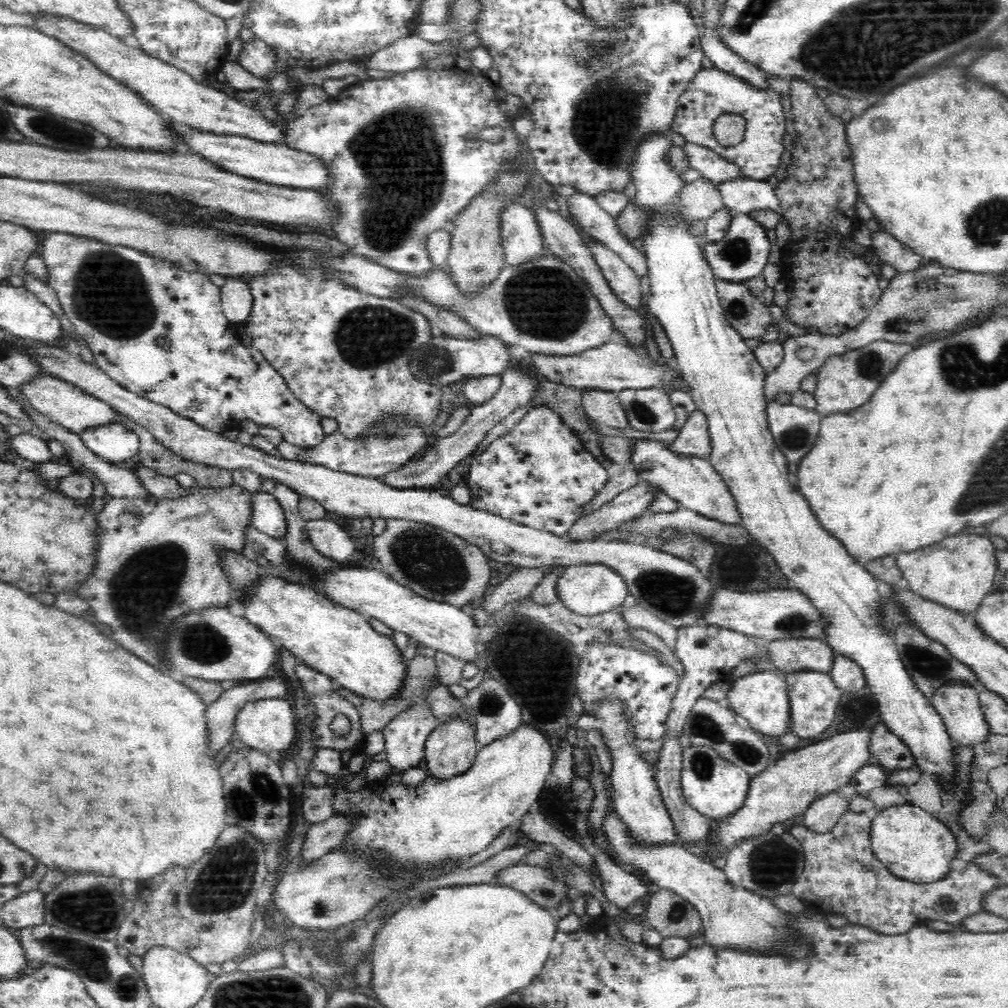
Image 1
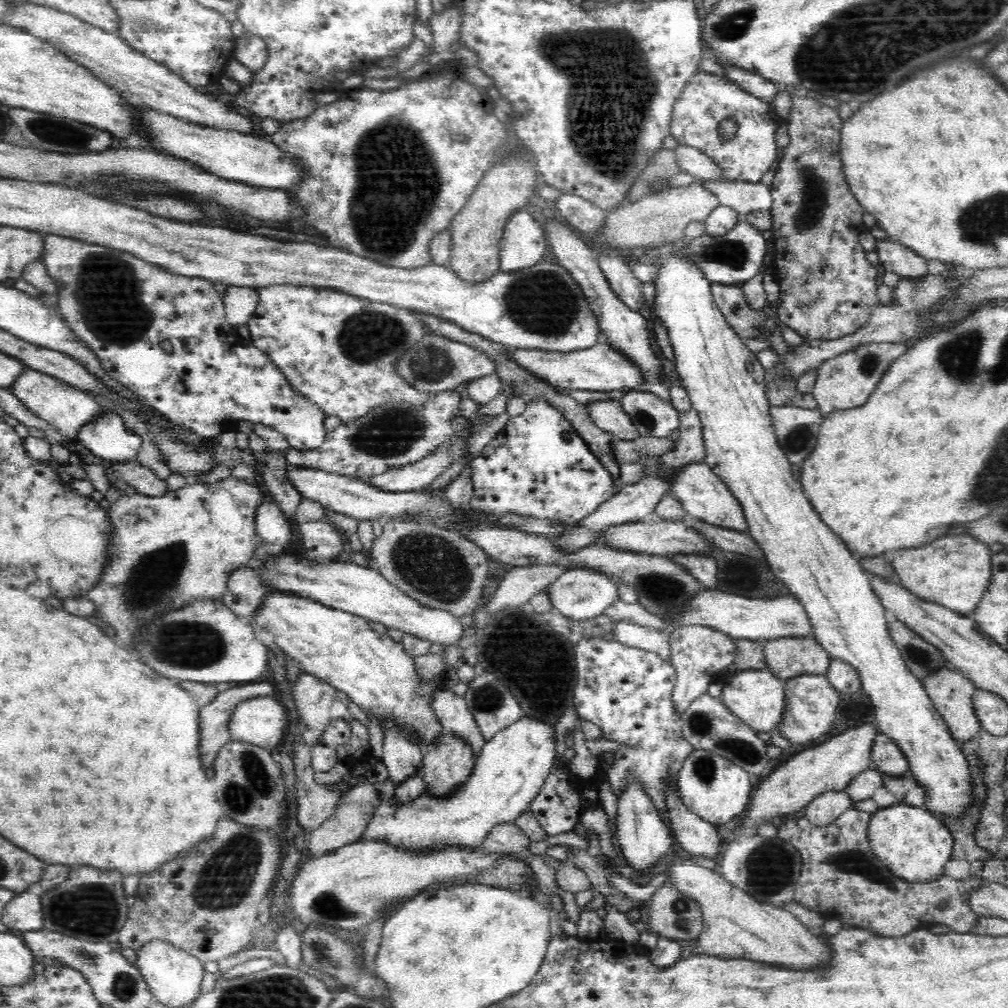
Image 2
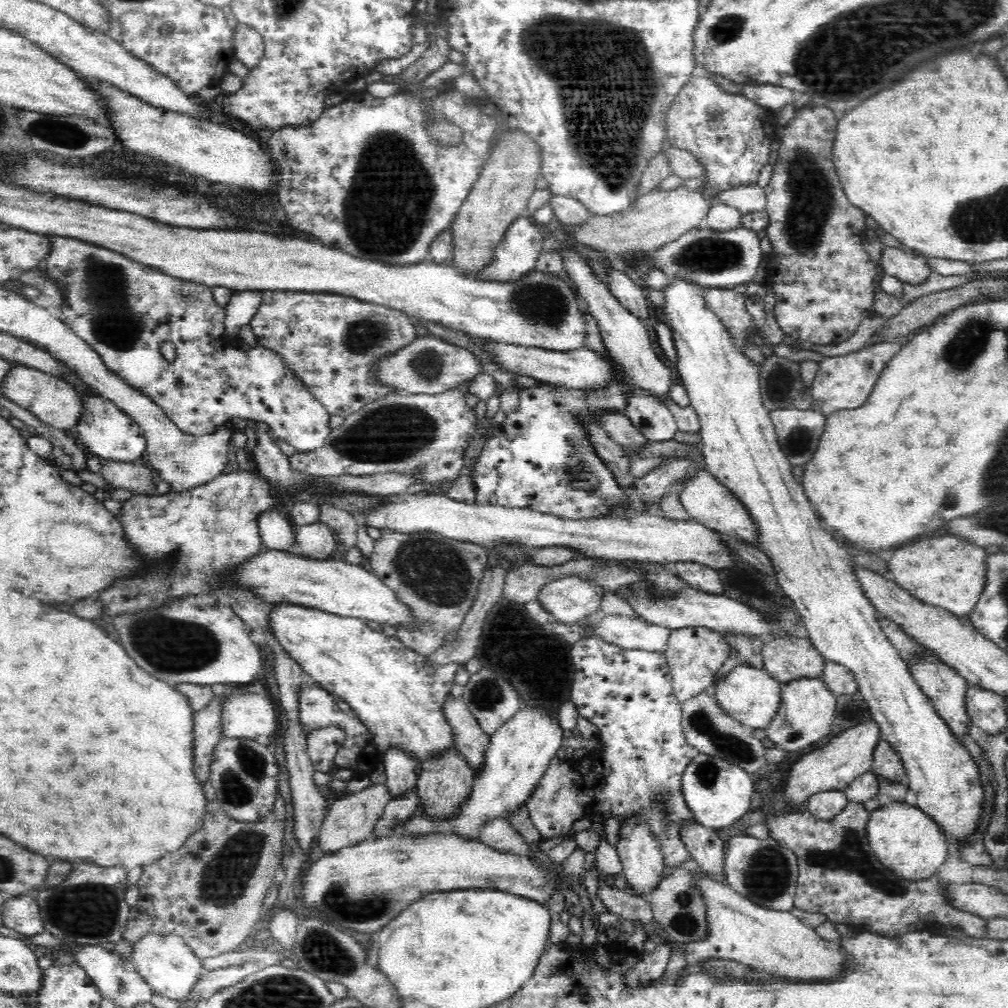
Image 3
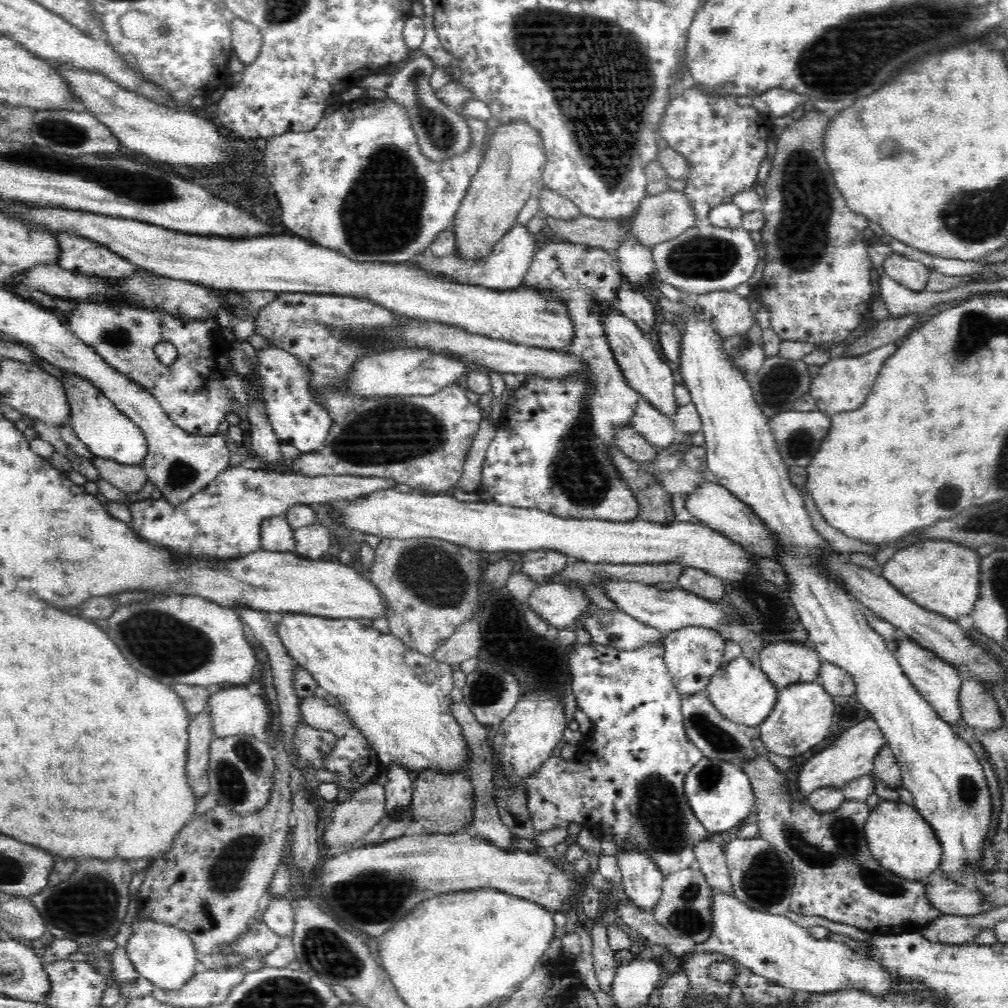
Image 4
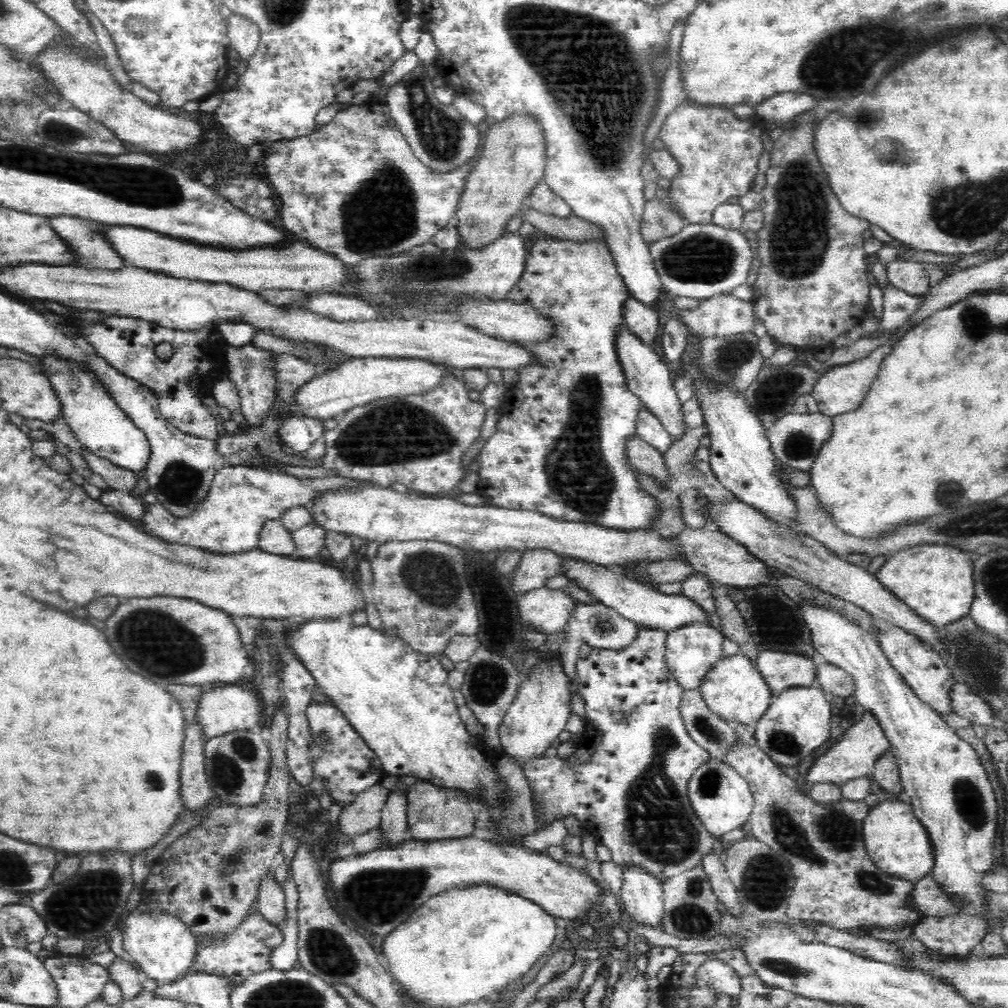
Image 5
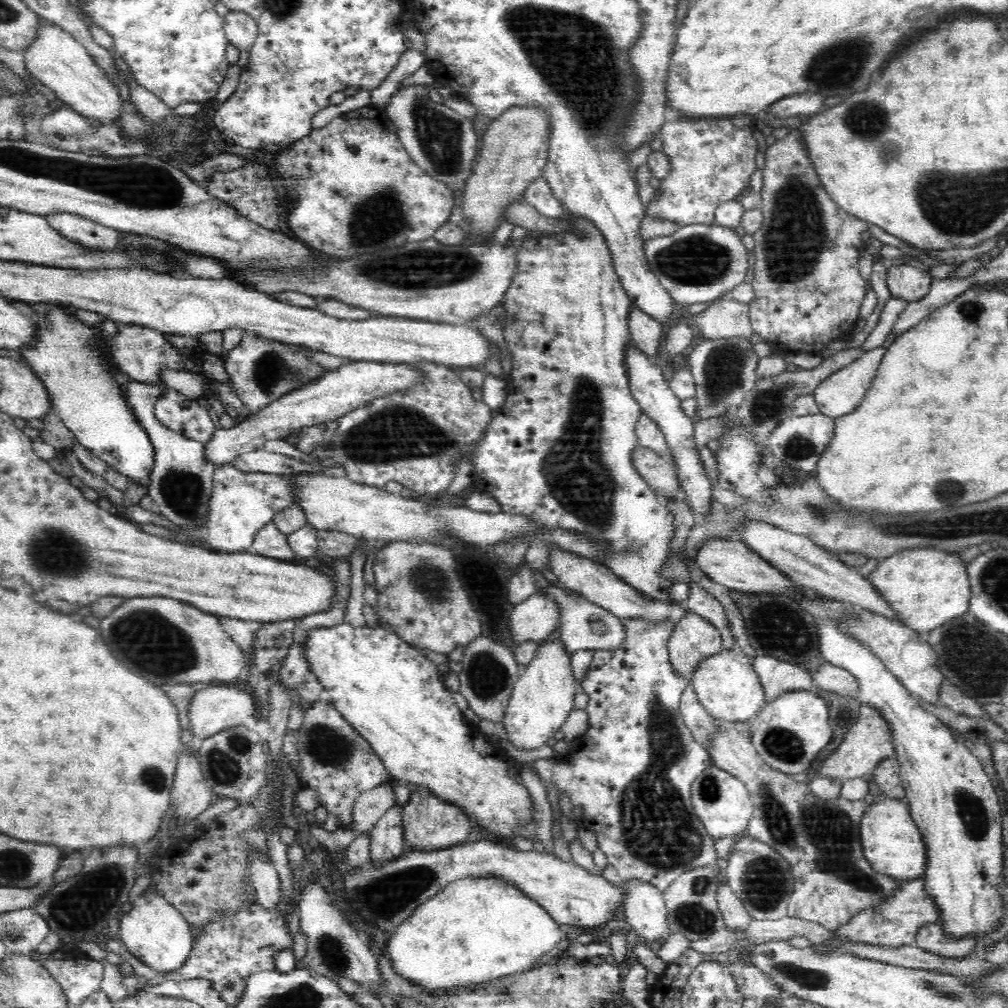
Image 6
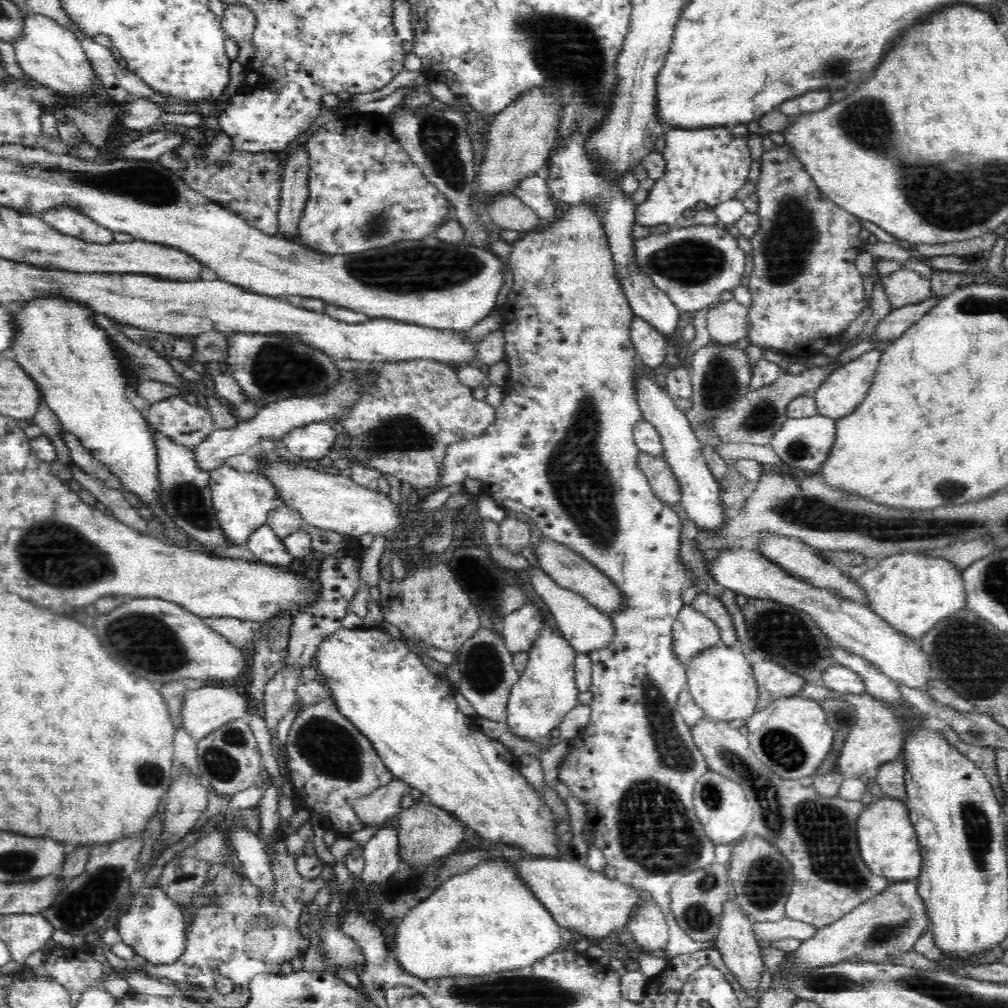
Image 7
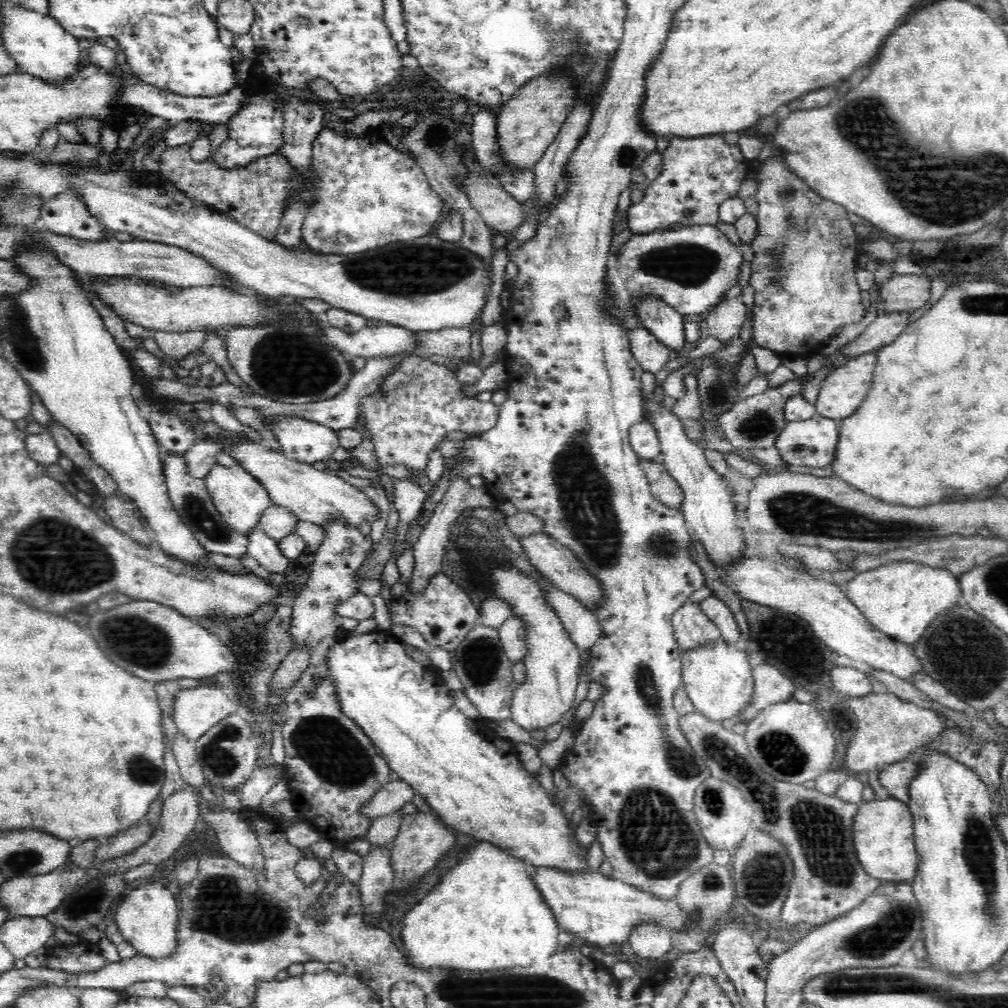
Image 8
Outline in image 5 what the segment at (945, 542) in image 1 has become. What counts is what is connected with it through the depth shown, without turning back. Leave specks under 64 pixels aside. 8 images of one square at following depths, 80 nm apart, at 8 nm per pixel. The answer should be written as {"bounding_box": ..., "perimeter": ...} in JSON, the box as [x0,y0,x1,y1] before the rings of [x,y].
{"bounding_box":[876,545,974,630],"perimeter":[[[916,545],[890,554],[876,572],[880,585],[922,623],[937,630],[946,623],[969,615],[974,595],[973,554],[948,546]]]}

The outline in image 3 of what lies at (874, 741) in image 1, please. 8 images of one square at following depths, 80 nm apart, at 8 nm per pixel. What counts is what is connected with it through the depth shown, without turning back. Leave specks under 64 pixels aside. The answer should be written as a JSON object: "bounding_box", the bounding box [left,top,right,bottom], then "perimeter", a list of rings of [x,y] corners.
{"bounding_box":[871,740,906,785],"perimeter":[[[885,740],[877,742],[877,748],[873,752],[871,771],[888,778],[894,784],[906,785],[906,769],[902,764],[902,759],[900,759],[898,753],[894,752],[894,747]]]}

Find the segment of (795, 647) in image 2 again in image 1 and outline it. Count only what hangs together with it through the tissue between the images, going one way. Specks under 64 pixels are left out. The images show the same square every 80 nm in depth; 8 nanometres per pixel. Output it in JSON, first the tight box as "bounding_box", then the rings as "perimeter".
{"bounding_box":[767,638,835,673],"perimeter":[[[790,638],[767,642],[773,670],[786,673],[818,671],[829,673],[835,655],[826,642],[812,638]]]}

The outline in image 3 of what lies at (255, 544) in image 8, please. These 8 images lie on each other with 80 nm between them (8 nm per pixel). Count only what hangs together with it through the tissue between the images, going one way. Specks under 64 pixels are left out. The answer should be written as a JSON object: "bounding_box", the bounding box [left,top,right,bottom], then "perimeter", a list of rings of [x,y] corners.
{"bounding_box":[258,509,295,550],"perimeter":[[[270,509],[258,517],[259,533],[264,549],[295,550],[295,532],[290,520],[280,509]]]}

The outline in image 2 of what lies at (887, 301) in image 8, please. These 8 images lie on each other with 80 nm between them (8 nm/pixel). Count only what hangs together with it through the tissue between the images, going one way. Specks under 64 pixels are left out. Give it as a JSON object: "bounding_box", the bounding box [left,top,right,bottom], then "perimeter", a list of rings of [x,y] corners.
{"bounding_box":[875,239,928,279],"perimeter":[[[890,239],[877,240],[875,251],[879,262],[888,273],[910,279],[928,274],[928,260],[902,243]]]}

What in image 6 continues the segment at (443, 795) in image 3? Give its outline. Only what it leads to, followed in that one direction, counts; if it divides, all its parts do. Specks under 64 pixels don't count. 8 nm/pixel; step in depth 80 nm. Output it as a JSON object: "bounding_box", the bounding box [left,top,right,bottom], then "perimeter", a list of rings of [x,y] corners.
{"bounding_box":[401,787,471,854],"perimeter":[[[422,787],[413,788],[409,801],[401,807],[402,842],[410,854],[440,854],[468,842],[471,822],[452,805],[442,804],[430,791]]]}

